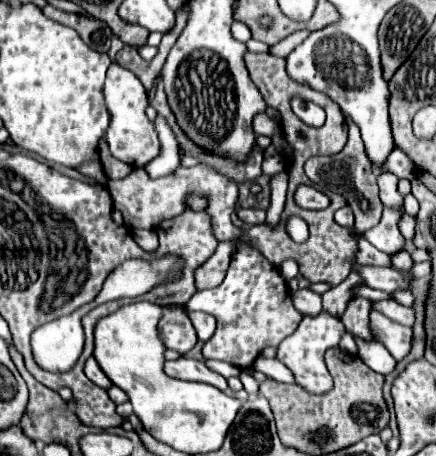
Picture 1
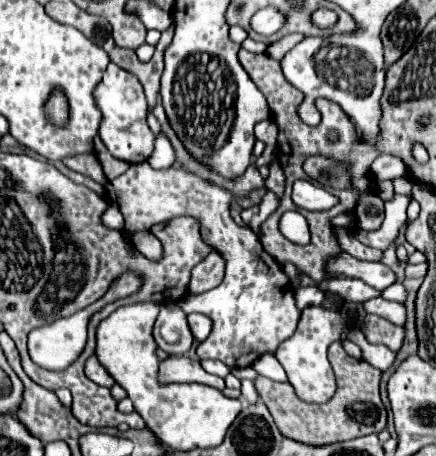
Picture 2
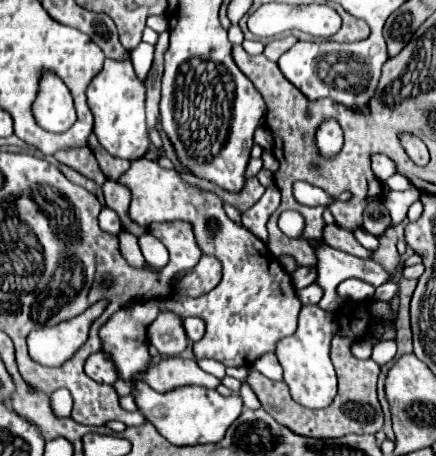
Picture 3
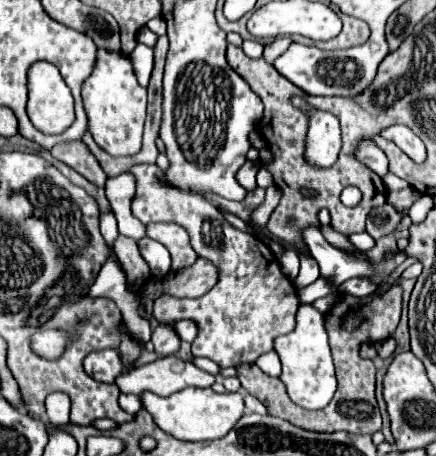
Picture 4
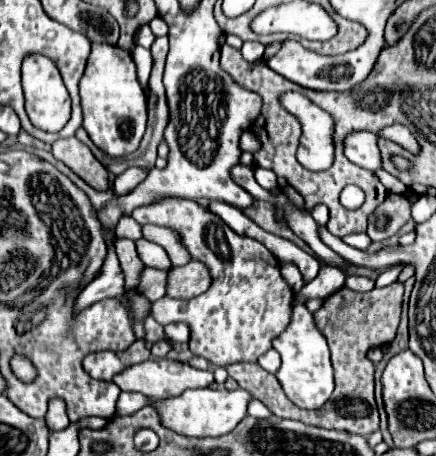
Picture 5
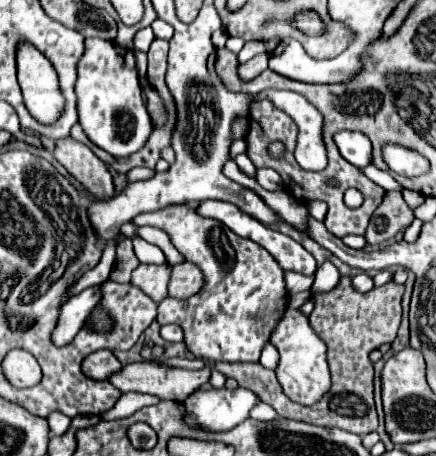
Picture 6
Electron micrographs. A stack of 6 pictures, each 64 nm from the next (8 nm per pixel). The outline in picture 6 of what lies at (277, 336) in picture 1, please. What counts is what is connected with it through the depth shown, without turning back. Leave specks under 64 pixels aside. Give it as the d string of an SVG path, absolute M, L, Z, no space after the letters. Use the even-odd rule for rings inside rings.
M172 204L156 212L146 212L132 220L136 226L156 226L174 240L176 248L186 256L188 262L194 262L204 272L204 288L188 298L188 300L176 300L176 298L164 298L158 304L158 324L178 324L184 328L184 342L192 354L204 360L218 360L218 362L258 362L260 352L264 344L270 340L274 328L282 320L288 304L286 286L282 280L282 268L280 264L268 254L260 244L240 238L234 234L228 226L220 224L218 220L200 216L194 208L186 204Z

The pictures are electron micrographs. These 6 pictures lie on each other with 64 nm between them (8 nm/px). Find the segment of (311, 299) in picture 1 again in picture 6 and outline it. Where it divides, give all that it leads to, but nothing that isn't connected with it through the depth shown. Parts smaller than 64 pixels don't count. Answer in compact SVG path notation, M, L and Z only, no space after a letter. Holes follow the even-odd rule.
M324 262L318 270L316 270L316 276L314 276L314 284L310 288L312 296L314 294L322 294L322 292L330 292L338 286L340 282L340 272L338 268L332 264L332 262Z

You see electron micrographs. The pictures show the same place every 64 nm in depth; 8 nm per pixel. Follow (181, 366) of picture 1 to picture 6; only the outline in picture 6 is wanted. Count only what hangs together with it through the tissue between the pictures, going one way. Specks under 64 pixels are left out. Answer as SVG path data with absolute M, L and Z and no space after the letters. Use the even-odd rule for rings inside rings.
M136 362L124 366L116 376L110 376L110 382L120 390L120 392L142 392L142 394L152 394L158 396L160 400L174 400L182 402L188 394L198 390L200 386L208 384L210 380L210 368L202 370L186 370L186 368L170 368L164 362Z

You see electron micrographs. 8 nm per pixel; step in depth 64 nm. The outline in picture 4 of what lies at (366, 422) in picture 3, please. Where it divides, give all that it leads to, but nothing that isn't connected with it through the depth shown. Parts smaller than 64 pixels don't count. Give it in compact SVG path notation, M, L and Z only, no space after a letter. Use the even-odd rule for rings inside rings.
M394 284L388 292L378 292L362 298L362 306L358 308L346 308L346 298L340 300L328 314L326 314L326 328L330 336L332 346L332 358L336 366L336 378L338 378L338 390L332 398L332 402L322 410L304 410L296 406L290 398L284 398L284 384L278 378L270 378L256 364L242 364L238 366L238 380L242 382L242 388L256 396L272 416L278 416L302 430L310 432L354 432L354 434L374 434L382 428L380 410L376 404L374 388L376 388L376 366L372 360L362 360L358 356L358 348L362 342L378 342L388 336L398 326L402 310L402 288ZM342 318L342 326L332 326L332 322L338 322Z

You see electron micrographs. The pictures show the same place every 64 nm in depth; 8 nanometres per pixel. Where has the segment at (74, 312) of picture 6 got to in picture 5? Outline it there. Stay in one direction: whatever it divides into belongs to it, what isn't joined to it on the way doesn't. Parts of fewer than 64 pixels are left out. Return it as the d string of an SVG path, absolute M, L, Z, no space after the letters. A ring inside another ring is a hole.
M104 228L104 240L106 240L106 248L108 248L108 256L100 268L100 274L80 292L78 300L76 300L76 310L80 308L88 308L90 304L102 300L102 298L116 298L120 300L128 310L130 310L130 302L126 300L126 286L124 286L124 274L120 268L120 262L116 258L114 252L114 230L112 228Z

